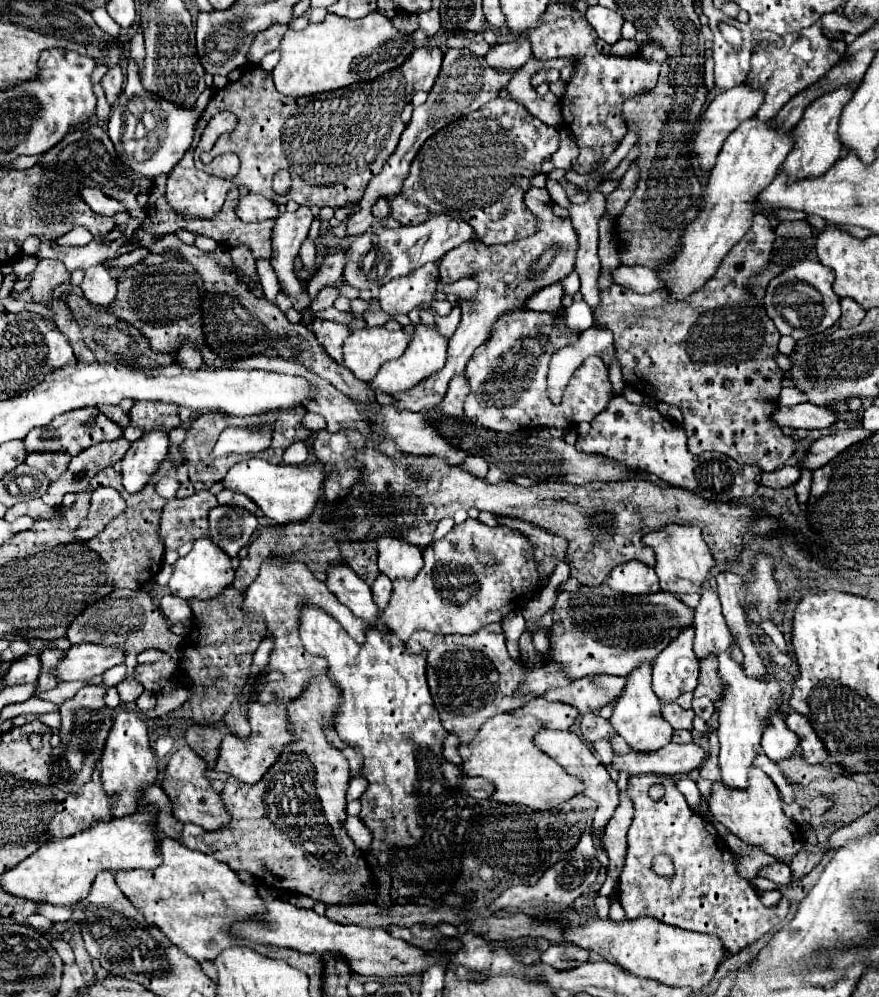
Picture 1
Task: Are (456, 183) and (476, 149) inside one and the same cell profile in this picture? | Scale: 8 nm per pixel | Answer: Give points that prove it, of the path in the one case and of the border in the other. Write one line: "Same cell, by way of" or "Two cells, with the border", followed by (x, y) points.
Same cell, by way of (460, 162)

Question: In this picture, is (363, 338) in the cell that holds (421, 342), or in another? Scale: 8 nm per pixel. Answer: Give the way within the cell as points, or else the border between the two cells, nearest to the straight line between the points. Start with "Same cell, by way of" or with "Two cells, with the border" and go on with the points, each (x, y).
Two cells, with the border (370, 384), (370, 381), (374, 380), (374, 377), (380, 372), (384, 363), (399, 359), (404, 355), (410, 344), (411, 335)

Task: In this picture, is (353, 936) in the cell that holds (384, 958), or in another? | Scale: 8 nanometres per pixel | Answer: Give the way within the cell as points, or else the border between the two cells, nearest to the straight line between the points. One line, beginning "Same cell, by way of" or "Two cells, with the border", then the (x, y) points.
Same cell, by way of (366, 950)

